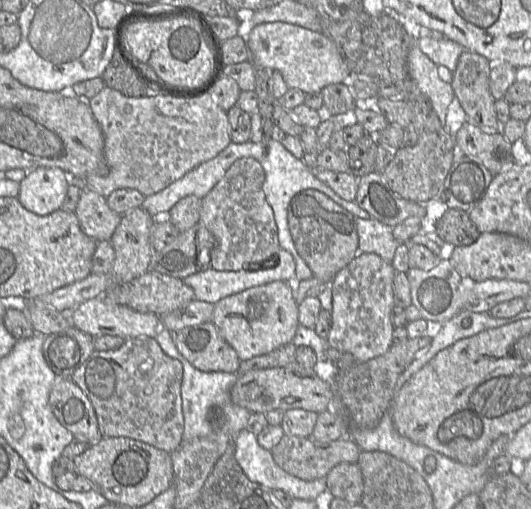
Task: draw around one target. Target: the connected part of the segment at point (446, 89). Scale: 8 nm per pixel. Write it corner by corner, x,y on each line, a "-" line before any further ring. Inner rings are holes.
417,44
411,46
407,63
410,76
428,98
441,124
445,126
448,106
455,98
451,82
440,77
438,65
425,55

